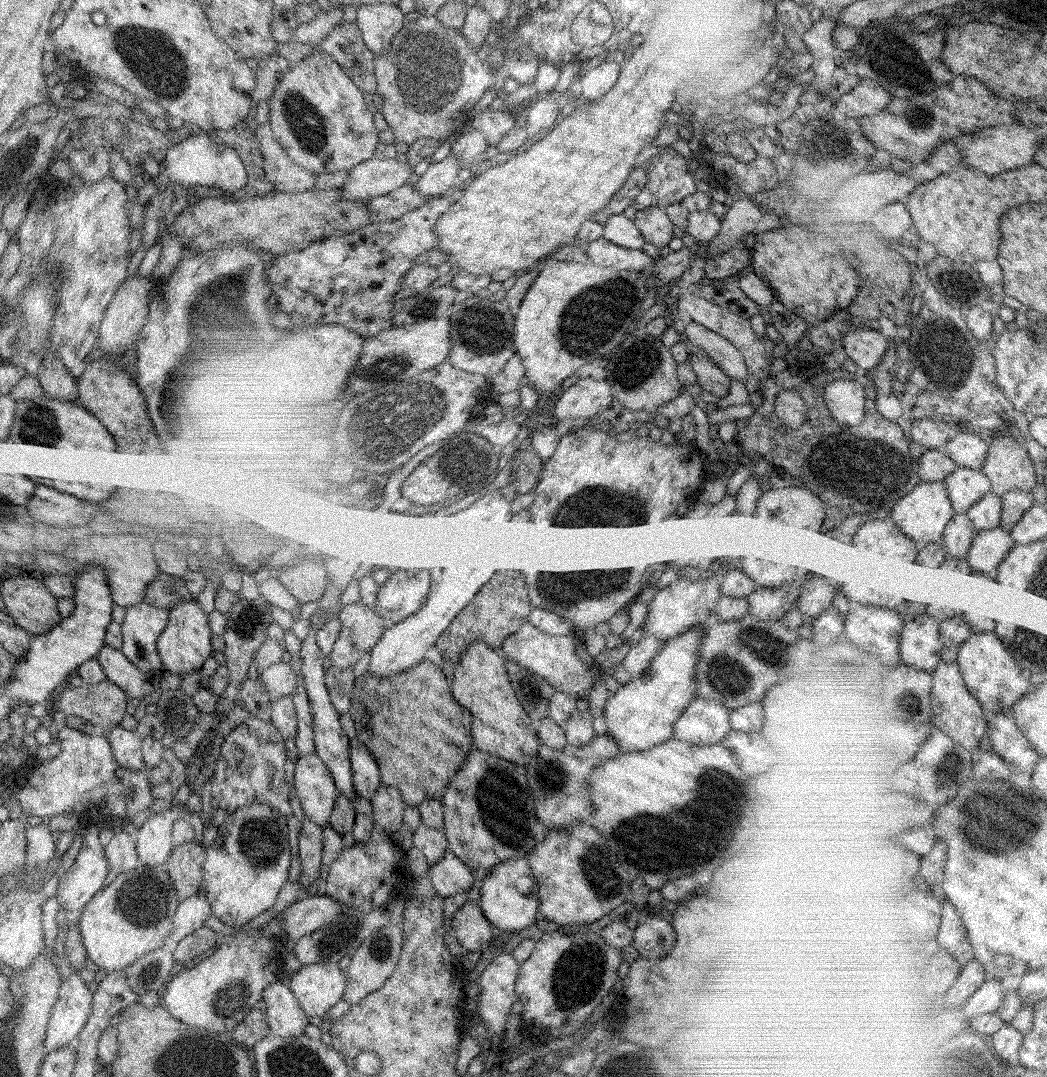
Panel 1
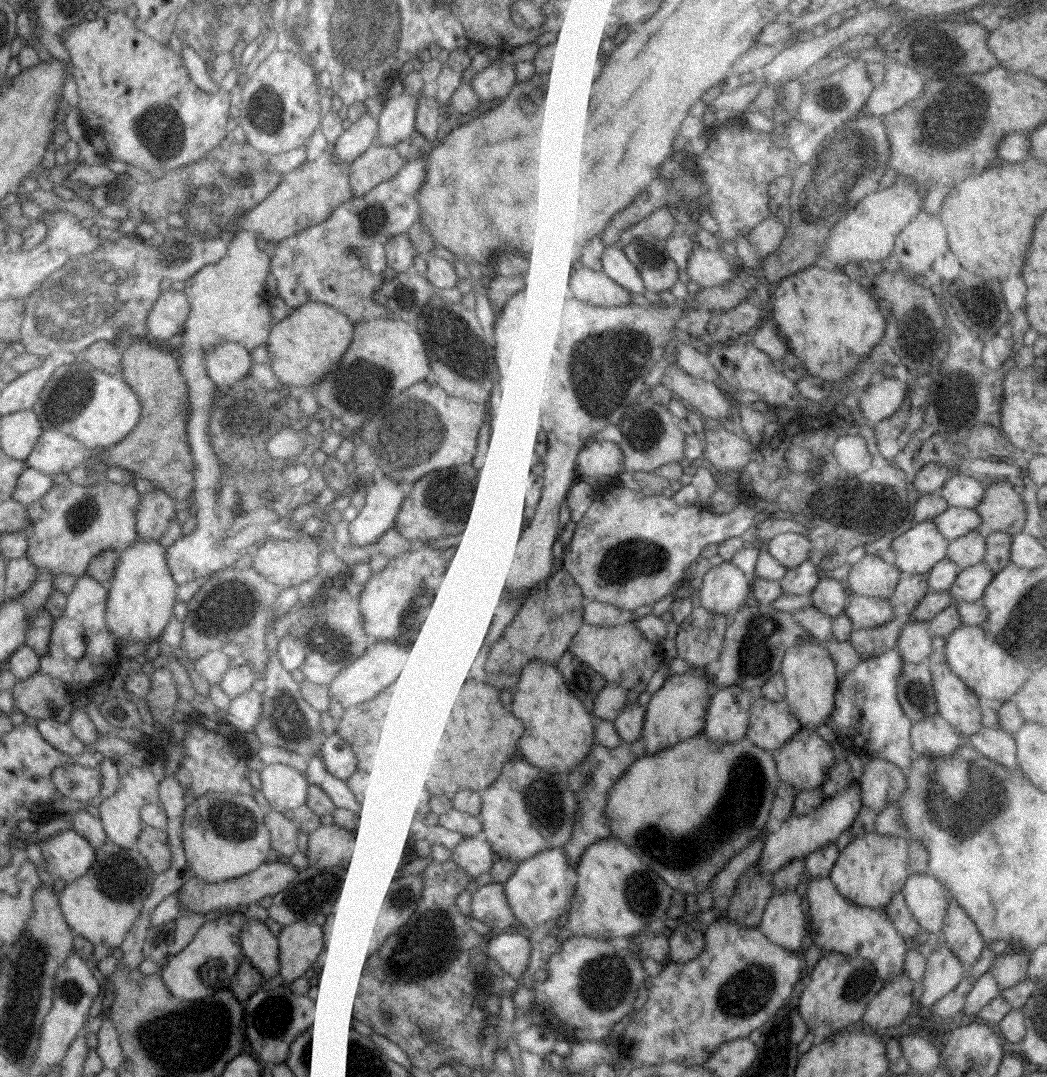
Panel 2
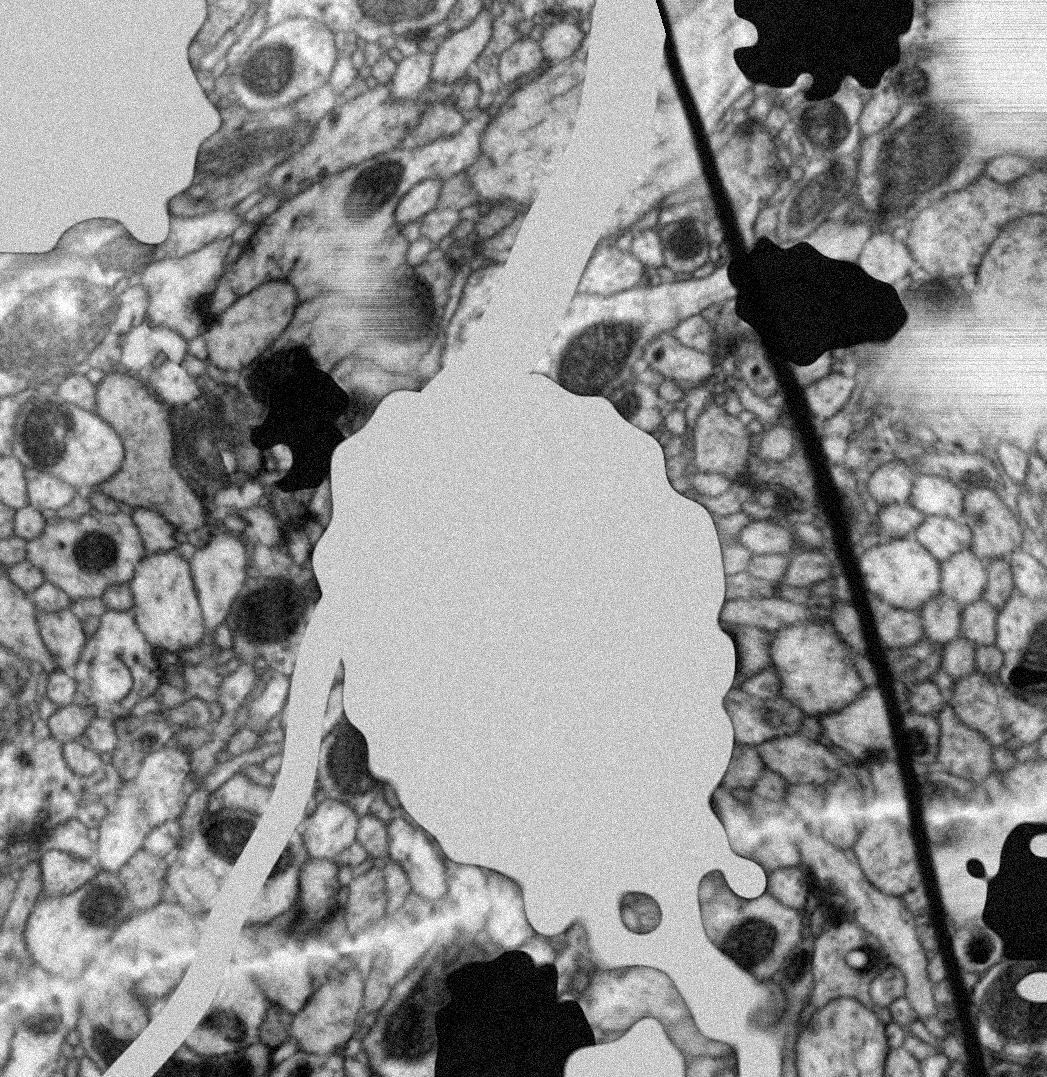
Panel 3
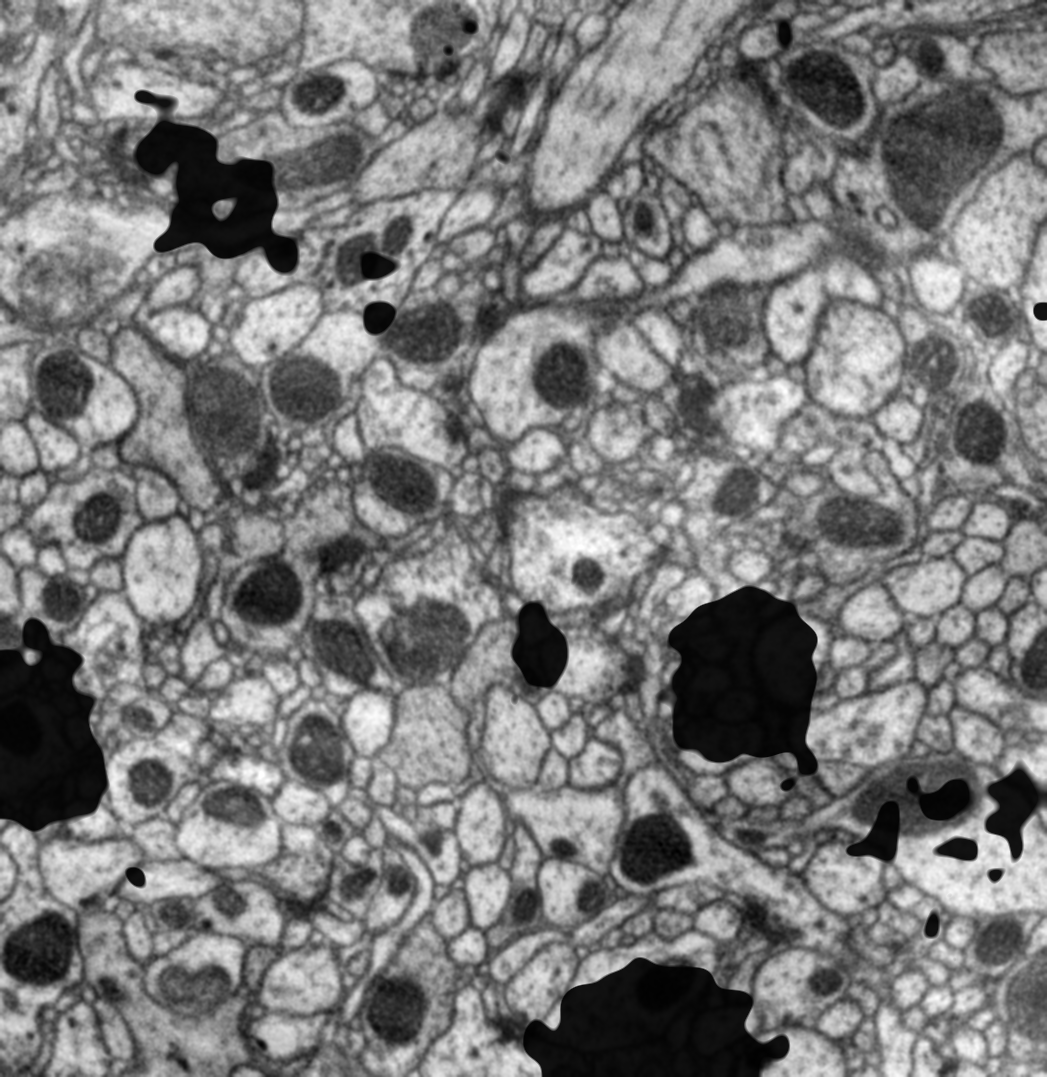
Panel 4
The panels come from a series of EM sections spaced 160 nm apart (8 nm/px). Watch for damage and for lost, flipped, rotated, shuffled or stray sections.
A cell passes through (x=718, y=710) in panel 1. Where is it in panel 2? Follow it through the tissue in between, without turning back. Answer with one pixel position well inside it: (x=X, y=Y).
(x=728, y=716)

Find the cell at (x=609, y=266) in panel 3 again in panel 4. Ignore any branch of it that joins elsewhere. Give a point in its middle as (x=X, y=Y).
(x=564, y=265)

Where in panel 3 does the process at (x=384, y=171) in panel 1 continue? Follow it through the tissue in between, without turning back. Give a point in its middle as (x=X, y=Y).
(x=414, y=75)

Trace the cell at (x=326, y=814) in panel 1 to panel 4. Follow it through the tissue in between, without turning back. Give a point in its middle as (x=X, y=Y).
(x=302, y=805)

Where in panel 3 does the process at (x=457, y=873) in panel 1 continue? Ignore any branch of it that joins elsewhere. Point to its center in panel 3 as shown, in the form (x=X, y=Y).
(x=467, y=884)

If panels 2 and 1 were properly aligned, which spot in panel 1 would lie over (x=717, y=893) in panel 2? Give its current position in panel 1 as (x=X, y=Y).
(x=687, y=887)

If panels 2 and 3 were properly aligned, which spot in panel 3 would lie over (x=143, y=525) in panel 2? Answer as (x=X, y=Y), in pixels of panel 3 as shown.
(x=157, y=557)

